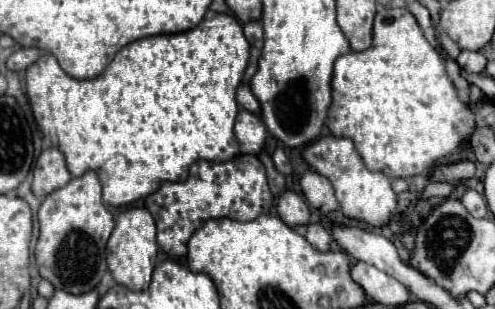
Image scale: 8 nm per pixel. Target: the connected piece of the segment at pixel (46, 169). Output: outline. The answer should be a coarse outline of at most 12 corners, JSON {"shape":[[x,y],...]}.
{"shape":[[43,149],[31,191],[47,197],[71,179],[63,153]]}

